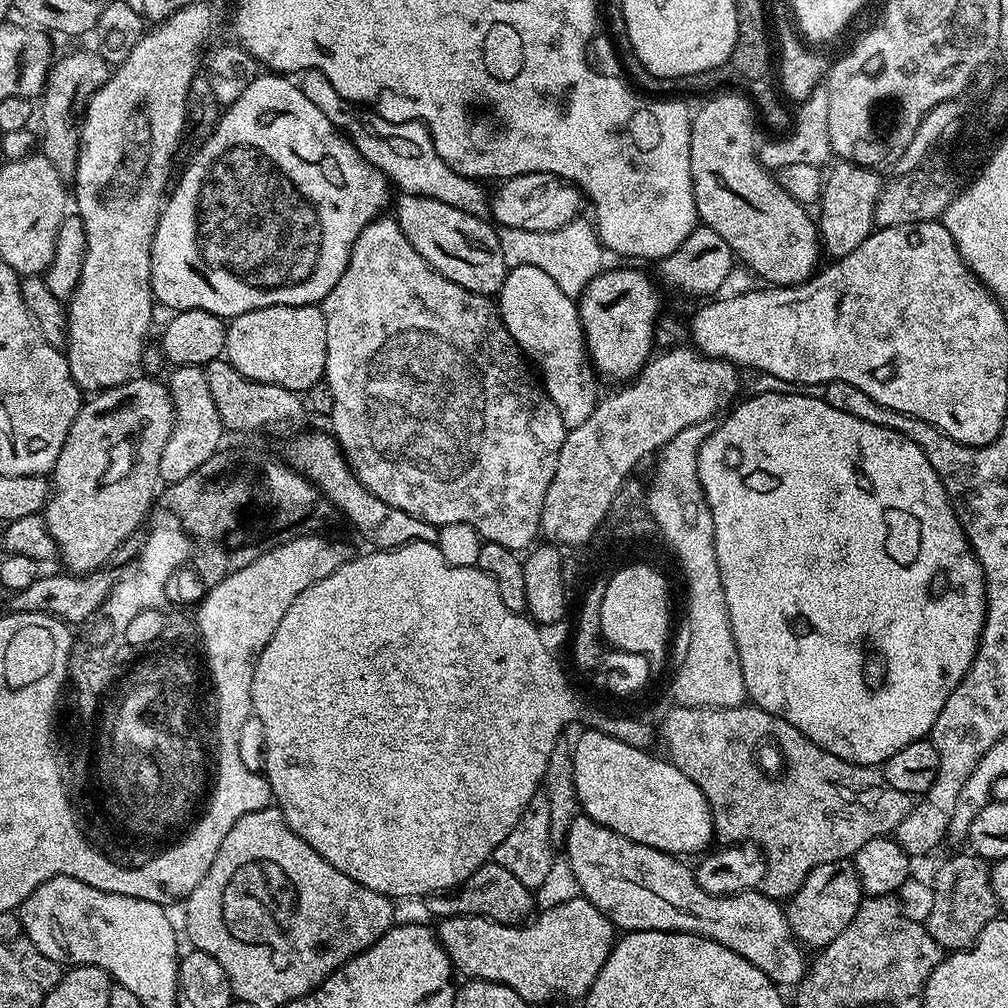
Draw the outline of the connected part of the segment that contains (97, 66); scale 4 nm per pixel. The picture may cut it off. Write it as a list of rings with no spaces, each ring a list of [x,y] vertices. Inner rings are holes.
[[[96,50],[90,52],[68,52],[64,57],[57,59],[48,74],[48,82],[44,85],[42,101],[44,105],[38,108],[39,131],[42,133],[42,154],[60,171],[61,176],[68,178],[76,171],[76,155],[80,149],[80,126],[84,115],[84,108],[90,97],[108,81],[110,65],[100,57]]]

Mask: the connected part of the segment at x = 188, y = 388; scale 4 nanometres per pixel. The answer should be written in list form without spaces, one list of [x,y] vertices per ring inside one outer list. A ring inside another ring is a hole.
[[[181,364],[171,369],[172,377],[166,380],[174,410],[174,426],[170,438],[166,438],[166,450],[162,450],[162,462],[158,462],[158,474],[165,485],[182,482],[202,466],[215,453],[221,451],[220,439],[226,436],[224,424],[218,418],[214,398],[206,383],[206,374],[198,364]]]

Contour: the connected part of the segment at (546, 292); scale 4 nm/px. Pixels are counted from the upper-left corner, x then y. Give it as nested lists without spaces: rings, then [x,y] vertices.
[[[518,266],[508,269],[498,293],[498,307],[506,330],[510,330],[520,351],[534,365],[544,391],[558,406],[565,429],[582,426],[598,403],[598,376],[588,359],[577,301],[562,294],[554,278],[538,270],[538,266]]]

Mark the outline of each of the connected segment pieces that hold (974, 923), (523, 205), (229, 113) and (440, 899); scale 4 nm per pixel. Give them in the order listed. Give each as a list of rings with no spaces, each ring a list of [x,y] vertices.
[[[975,854],[967,855],[952,856],[942,861],[936,868],[936,877],[930,880],[934,890],[934,906],[926,927],[934,942],[949,953],[972,947],[982,930],[986,930],[988,923],[998,916],[989,861]]]
[[[531,172],[521,176],[509,176],[497,188],[500,189],[493,196],[491,193],[490,196],[490,212],[492,208],[493,217],[491,216],[491,219],[500,228],[517,228],[527,232],[557,232],[559,228],[567,228],[575,221],[572,219],[580,212],[580,200],[582,204],[582,193],[576,185],[560,179],[559,176],[546,174],[545,172]]]
[[[257,74],[254,78],[254,82],[250,82],[250,86],[246,86],[246,90],[242,90],[242,95],[233,103],[227,105],[220,113],[220,119],[217,120],[215,128],[212,129],[211,134],[201,148],[195,153],[196,156],[188,164],[188,169],[180,176],[180,181],[175,184],[171,189],[170,195],[167,197],[166,203],[163,205],[160,221],[156,227],[156,233],[154,234],[154,242],[152,243],[152,294],[157,301],[160,300],[166,307],[172,308],[176,312],[185,312],[186,310],[199,310],[201,314],[207,314],[208,312],[212,316],[224,316],[223,318],[231,318],[238,314],[246,314],[250,310],[258,310],[259,308],[265,308],[266,306],[302,306],[303,304],[315,304],[319,305],[326,298],[326,294],[330,294],[330,290],[334,290],[334,286],[338,282],[338,278],[342,278],[342,274],[346,270],[348,265],[348,259],[352,253],[352,247],[354,242],[358,238],[358,234],[362,234],[362,230],[371,222],[371,220],[377,219],[378,213],[381,210],[379,208],[389,207],[390,196],[388,200],[388,188],[390,189],[390,181],[383,172],[375,168],[369,160],[364,157],[360,151],[357,150],[356,145],[340,131],[339,128],[335,128],[330,122],[330,118],[326,118],[326,114],[322,114],[322,110],[318,110],[318,106],[314,106],[314,102],[310,102],[310,98],[306,98],[303,87],[299,83],[296,84],[295,79],[289,78],[284,74]]]
[[[489,862],[478,866],[470,878],[461,884],[449,888],[447,892],[438,892],[427,897],[428,912],[435,918],[446,916],[484,916],[488,920],[497,920],[503,924],[520,924],[533,915],[532,908],[533,889],[522,886],[510,870]]]

